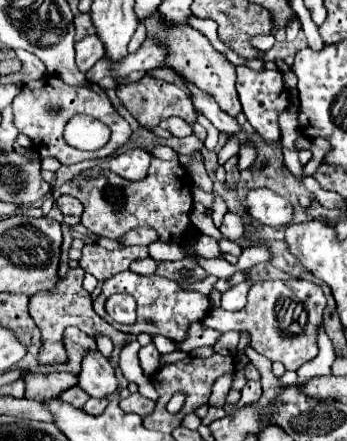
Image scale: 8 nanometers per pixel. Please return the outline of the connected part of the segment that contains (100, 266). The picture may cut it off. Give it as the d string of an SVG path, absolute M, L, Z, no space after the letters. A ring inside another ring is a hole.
M84 245L82 249L82 259L80 259L80 267L86 273L92 273L98 281L106 281L112 275L126 271L128 265L136 259L144 259L148 257L148 249L146 247L126 247L126 249L114 249L108 251L100 245Z

